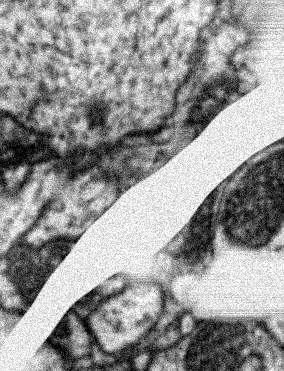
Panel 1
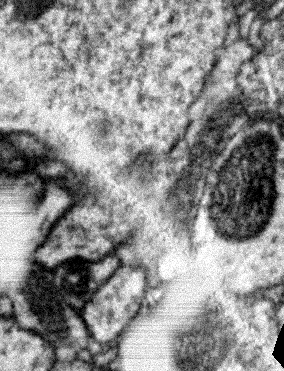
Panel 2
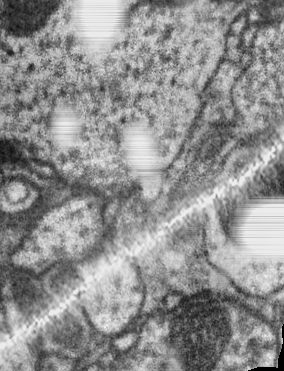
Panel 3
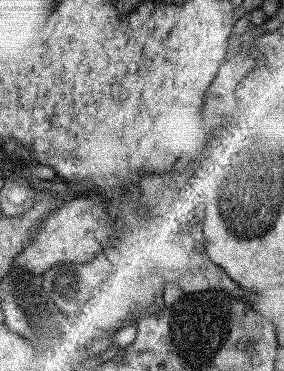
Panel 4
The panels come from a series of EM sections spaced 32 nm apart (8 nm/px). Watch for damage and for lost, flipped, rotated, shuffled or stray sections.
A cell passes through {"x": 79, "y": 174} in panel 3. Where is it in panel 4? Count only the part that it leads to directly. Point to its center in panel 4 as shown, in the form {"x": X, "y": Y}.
{"x": 101, "y": 97}

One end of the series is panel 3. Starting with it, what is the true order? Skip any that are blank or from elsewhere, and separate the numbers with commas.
3, 4, 2, 1

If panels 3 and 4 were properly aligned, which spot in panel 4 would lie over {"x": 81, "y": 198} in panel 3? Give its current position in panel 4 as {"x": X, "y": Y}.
{"x": 82, "y": 200}

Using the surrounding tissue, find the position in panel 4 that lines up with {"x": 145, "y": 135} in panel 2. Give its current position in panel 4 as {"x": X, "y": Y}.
{"x": 145, "y": 147}

